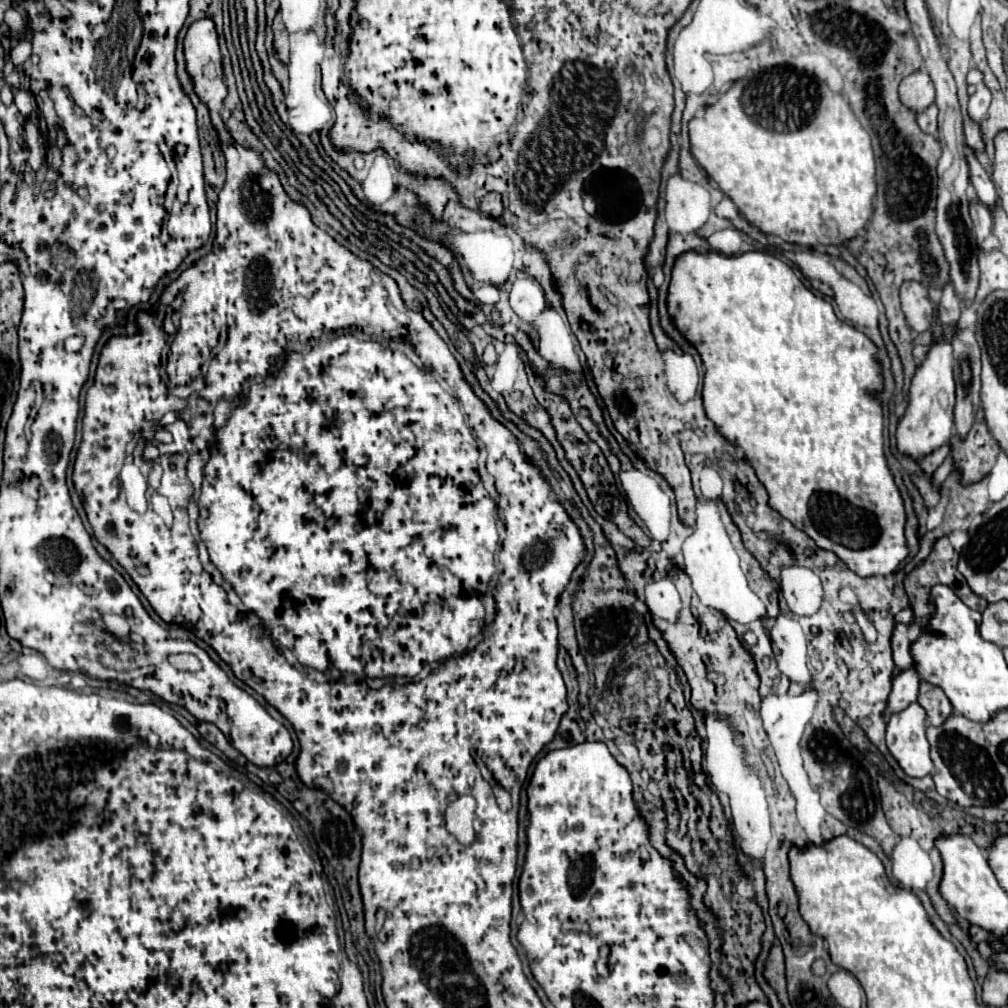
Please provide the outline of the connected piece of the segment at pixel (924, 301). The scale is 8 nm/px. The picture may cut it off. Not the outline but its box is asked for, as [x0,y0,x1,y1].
[900,280,932,332]

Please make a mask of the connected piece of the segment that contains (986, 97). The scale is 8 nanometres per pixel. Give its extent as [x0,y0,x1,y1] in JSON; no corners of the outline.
[968,86,990,122]

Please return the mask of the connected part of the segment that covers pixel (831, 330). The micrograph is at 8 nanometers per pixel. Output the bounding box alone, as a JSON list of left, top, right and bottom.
[668,250,908,576]

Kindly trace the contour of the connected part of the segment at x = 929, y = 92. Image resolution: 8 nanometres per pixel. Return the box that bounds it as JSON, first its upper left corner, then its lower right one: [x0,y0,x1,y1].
[900,70,934,112]

